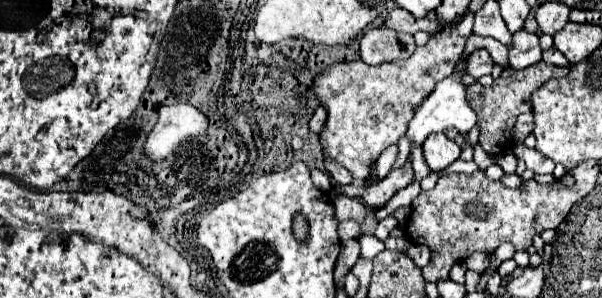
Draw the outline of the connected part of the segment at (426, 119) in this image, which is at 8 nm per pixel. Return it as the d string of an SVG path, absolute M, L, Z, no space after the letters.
M445 77L443 81L439 81L435 85L435 89L415 109L415 115L409 121L409 127L407 127L405 135L411 143L411 147L415 147L415 145L421 147L431 133L439 133L439 131L445 131L447 127L455 127L463 135L463 133L469 133L473 125L475 125L475 111L469 107L469 103L465 99L463 83L459 81L459 77Z

